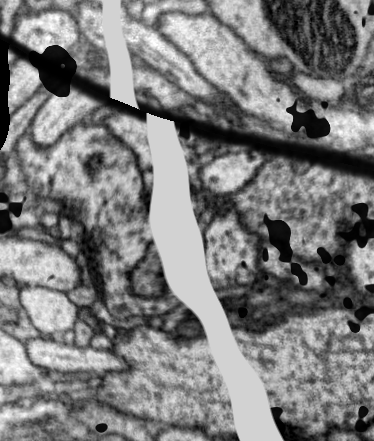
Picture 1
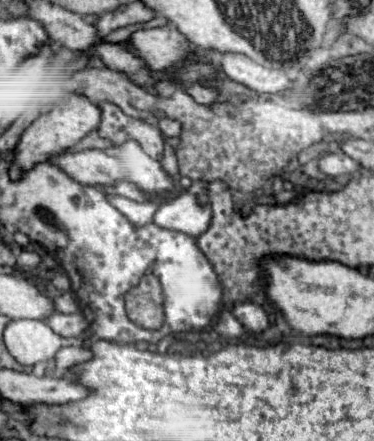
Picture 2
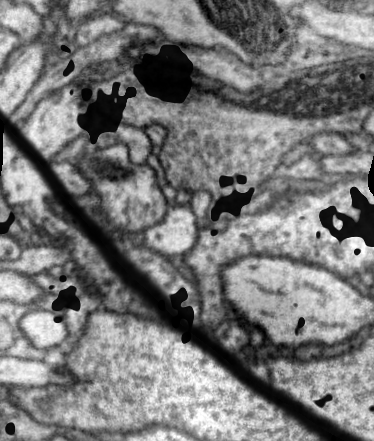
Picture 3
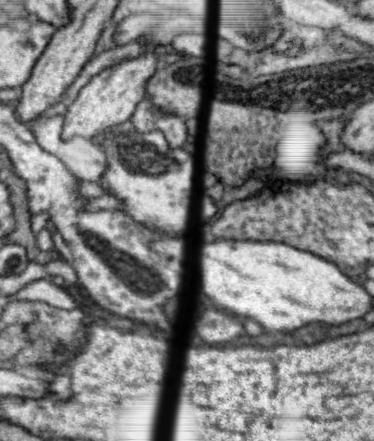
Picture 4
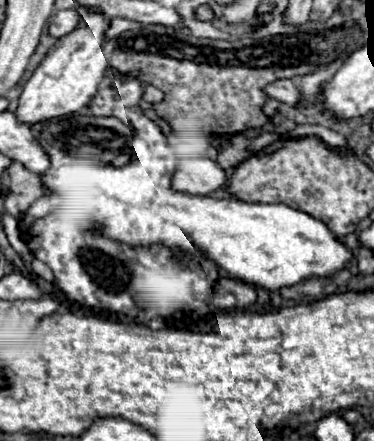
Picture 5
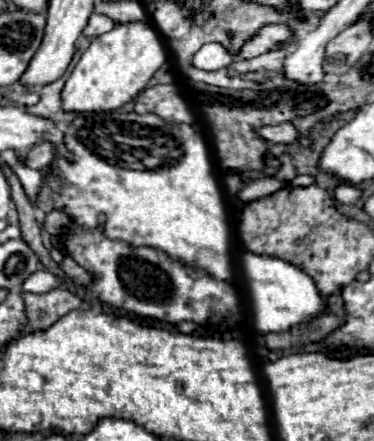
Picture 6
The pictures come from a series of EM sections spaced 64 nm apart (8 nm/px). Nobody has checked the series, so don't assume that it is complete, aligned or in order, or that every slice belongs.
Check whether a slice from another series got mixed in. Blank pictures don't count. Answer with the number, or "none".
none

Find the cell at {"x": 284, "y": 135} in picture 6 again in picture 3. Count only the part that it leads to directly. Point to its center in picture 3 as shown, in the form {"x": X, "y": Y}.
{"x": 326, "y": 144}

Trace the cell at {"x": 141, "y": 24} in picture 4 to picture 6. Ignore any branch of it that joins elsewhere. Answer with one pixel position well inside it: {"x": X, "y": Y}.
{"x": 97, "y": 25}

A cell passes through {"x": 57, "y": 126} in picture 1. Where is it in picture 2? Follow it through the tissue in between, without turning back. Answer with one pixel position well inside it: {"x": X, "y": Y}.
{"x": 72, "y": 117}

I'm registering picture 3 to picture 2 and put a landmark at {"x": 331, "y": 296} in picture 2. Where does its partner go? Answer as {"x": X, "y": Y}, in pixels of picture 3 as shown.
{"x": 314, "y": 306}

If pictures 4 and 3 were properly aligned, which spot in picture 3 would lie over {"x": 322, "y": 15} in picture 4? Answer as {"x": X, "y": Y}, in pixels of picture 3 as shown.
{"x": 323, "y": 20}

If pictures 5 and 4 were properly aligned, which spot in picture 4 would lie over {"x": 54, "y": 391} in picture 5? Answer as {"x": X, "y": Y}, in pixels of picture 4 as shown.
{"x": 82, "y": 397}

